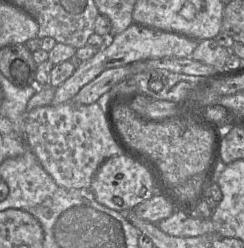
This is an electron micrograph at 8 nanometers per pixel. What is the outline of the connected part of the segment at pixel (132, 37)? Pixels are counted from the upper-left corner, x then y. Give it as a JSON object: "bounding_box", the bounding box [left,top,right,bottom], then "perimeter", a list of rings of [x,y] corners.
{"bounding_box":[50,23,198,106],"perimeter":[[[135,23],[114,37],[103,38],[106,39],[106,44],[91,59],[80,62],[74,73],[55,89],[50,105],[57,106],[71,101],[83,86],[107,69],[125,66],[137,61],[191,57],[198,44],[197,40],[182,34],[151,29]]]}

